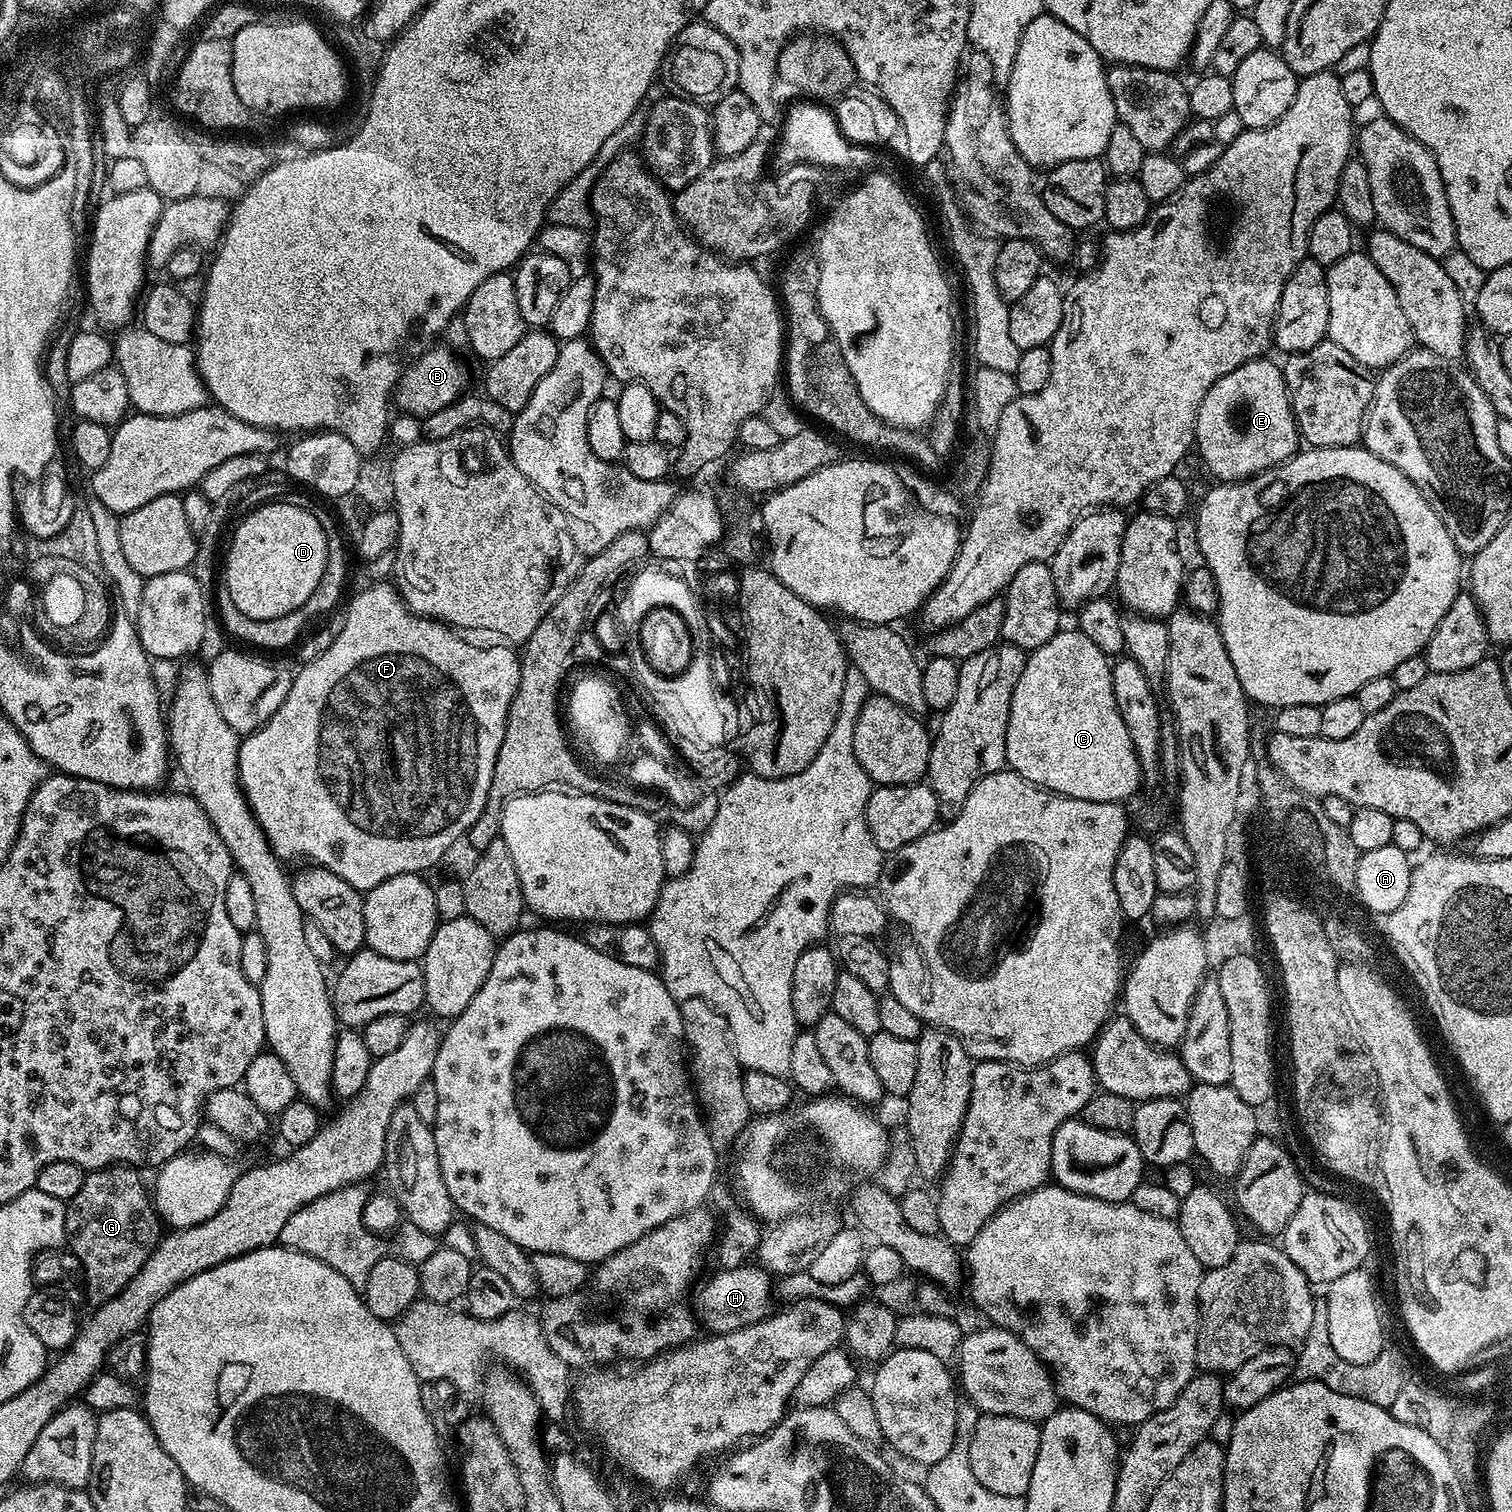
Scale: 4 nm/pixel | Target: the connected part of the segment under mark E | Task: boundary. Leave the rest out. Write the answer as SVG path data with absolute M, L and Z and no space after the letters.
M1268 359L1251 360L1238 366L1238 370L1230 370L1230 374L1218 378L1218 382L1210 386L1198 410L1195 447L1198 452L1200 448L1200 456L1204 459L1205 466L1217 476L1215 478L1217 481L1246 480L1257 472L1265 472L1275 464L1284 463L1298 451L1298 445L1301 443L1300 430L1296 426L1296 419L1290 406L1284 373L1279 363L1275 364Z

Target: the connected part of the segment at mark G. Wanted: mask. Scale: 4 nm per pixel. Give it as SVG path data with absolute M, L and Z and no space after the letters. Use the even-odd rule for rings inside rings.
M122 1164L89 1171L82 1190L67 1201L64 1213L64 1238L67 1251L78 1258L82 1288L88 1291L93 1305L110 1302L128 1285L156 1249L162 1235L162 1220L153 1205L149 1189L137 1169Z

